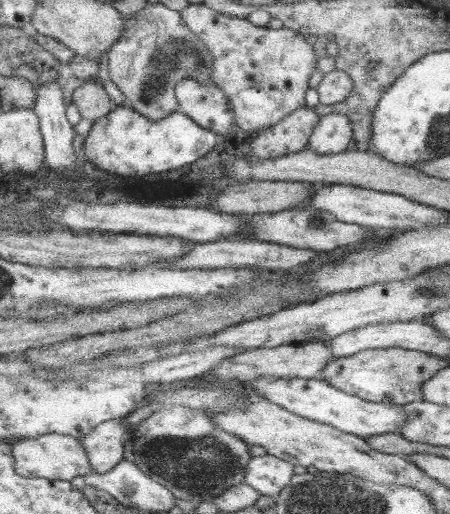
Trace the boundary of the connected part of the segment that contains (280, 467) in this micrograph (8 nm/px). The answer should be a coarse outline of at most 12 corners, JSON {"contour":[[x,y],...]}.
{"contour":[[274,455],[254,457],[246,481],[277,498],[295,465]]}

